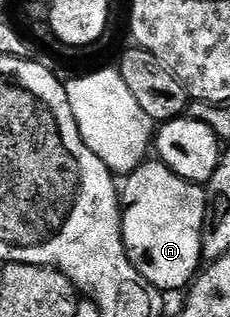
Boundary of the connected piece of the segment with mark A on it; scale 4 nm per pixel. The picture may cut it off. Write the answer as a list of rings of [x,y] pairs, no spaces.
[[[158,161],[142,163],[135,171],[126,176],[121,187],[121,210],[123,212],[123,244],[127,256],[133,261],[137,273],[145,277],[158,291],[182,292],[195,278],[201,267],[203,250],[201,237],[203,236],[203,222],[207,216],[207,192],[198,183],[190,183],[177,173],[173,173]]]

